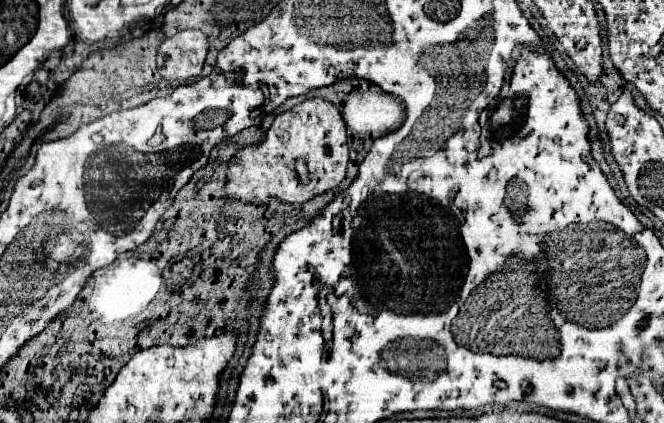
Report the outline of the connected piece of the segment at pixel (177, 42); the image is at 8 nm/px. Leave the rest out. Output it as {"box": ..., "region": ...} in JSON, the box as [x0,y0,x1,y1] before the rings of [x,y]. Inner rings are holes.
{"box":[158,29,208,81],"region":[[[198,29],[178,31],[158,47],[158,71],[168,81],[188,81],[200,75],[208,53],[208,37]]]}

